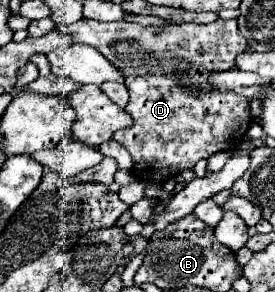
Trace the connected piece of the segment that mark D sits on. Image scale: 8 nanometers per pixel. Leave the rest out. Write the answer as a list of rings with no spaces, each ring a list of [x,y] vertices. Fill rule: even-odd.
[[[80,19],[78,23],[58,29],[72,35],[78,43],[92,45],[122,71],[130,93],[126,113],[132,115],[134,125],[116,131],[114,139],[132,155],[132,175],[136,179],[162,183],[194,167],[200,159],[208,159],[220,151],[232,151],[232,147],[246,139],[246,131],[252,125],[250,99],[208,87],[208,71],[232,67],[236,55],[246,49],[246,39],[240,35],[236,19],[218,19],[210,25],[164,23],[162,27]],[[172,69],[190,71],[172,75]]]

